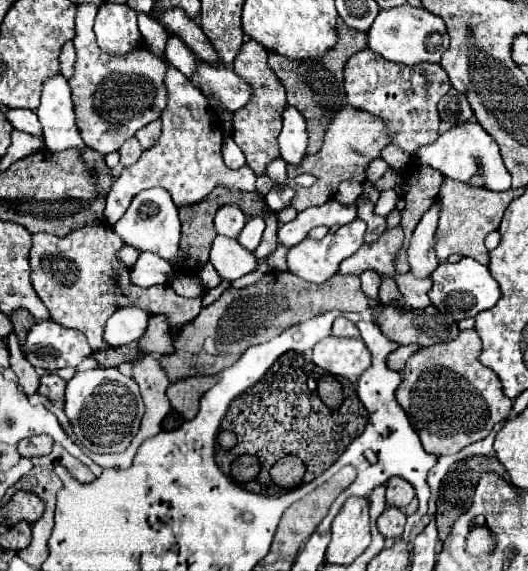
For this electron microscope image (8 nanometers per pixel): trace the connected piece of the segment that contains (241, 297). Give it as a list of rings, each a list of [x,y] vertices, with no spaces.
[[[270,272],[254,286],[242,290],[228,288],[218,300],[202,308],[196,320],[180,328],[172,340],[174,352],[160,356],[160,364],[166,370],[170,382],[178,382],[190,376],[218,374],[222,368],[230,366],[248,346],[268,342],[292,324],[304,322],[328,310],[362,312],[368,306],[370,302],[360,288],[358,276],[334,274],[324,284],[308,284],[290,272]]]

